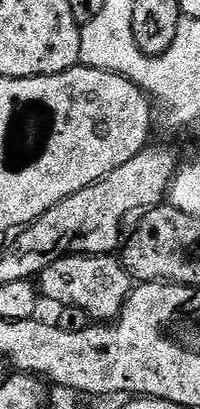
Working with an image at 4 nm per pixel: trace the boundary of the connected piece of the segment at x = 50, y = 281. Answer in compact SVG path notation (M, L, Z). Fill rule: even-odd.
M70 253L67 257L55 259L39 275L39 292L46 302L58 301L58 306L83 307L89 313L90 318L97 323L116 321L117 314L125 306L126 299L135 288L135 282L127 270L122 267L116 256L108 253Z

